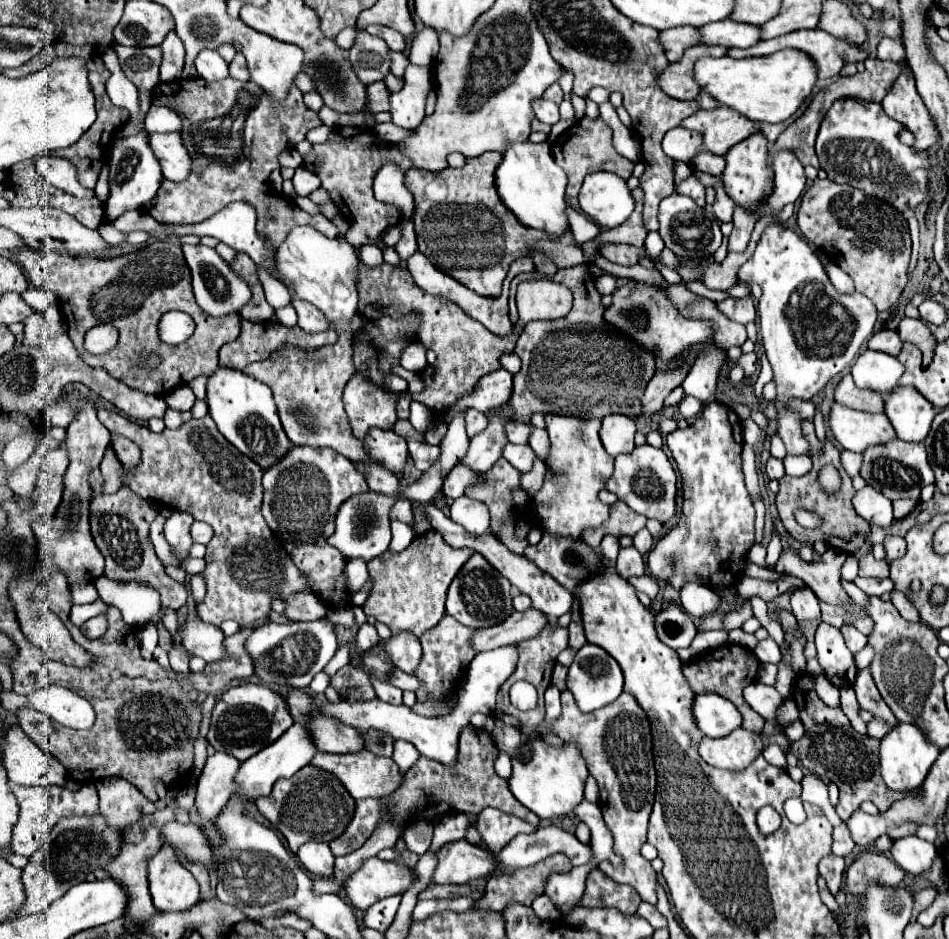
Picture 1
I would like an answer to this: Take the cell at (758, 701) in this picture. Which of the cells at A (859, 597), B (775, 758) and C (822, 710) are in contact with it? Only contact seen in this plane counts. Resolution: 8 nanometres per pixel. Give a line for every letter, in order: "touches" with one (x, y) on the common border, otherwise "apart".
A: apart
B: apart
C: apart

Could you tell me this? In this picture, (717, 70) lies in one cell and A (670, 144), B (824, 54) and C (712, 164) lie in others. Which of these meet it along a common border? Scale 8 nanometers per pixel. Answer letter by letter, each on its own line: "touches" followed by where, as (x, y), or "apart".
A: apart
B: touches (776, 52)
C: apart

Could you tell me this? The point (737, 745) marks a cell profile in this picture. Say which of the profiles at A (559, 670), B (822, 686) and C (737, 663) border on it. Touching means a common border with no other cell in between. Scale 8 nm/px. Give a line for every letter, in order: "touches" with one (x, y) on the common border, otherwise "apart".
A: apart
B: apart
C: touches (751, 730)

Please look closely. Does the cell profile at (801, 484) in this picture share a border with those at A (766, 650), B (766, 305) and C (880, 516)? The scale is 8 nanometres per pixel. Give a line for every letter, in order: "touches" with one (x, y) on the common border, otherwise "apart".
A: apart
B: touches (806, 437)
C: touches (856, 511)

